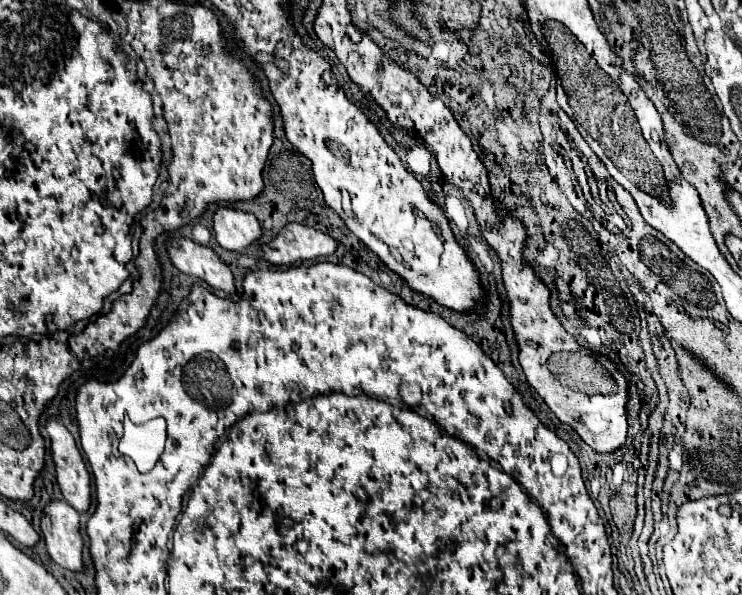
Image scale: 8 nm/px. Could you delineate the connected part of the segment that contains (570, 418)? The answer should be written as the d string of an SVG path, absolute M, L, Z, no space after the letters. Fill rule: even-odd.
M522 246L520 248L492 248L492 250L496 250L500 264L502 264L502 280L504 280L506 296L510 302L510 326L516 336L516 344L520 350L518 360L520 360L520 366L524 370L526 378L528 378L528 384L544 398L544 402L560 418L560 422L572 426L576 430L576 434L588 446L592 446L596 452L614 452L616 448L620 448L624 444L626 430L628 430L626 412L624 412L624 404L628 399L627 379L608 360L604 365L602 358L598 362L598 358L586 356L586 362L584 362L584 348L574 350L574 348L578 348L578 344L560 326L560 322L552 314L552 310L548 306L550 292L540 282L540 278L536 278L530 264L524 262ZM564 350L574 350L574 352L564 352ZM554 352L564 352L564 380L562 380L562 384L568 384L570 388L562 386L560 380L548 370L546 362L548 362L550 354L554 354ZM574 388L578 388L578 390L574 390ZM582 392L602 392L602 394L610 392L610 394L588 396Z

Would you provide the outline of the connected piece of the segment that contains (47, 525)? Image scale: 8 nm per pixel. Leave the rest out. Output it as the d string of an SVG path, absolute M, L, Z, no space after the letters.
M50 500L46 504L40 528L52 560L66 570L82 570L80 514L66 500Z

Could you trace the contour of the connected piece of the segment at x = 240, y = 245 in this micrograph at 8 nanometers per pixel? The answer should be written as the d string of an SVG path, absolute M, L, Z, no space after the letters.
M218 206L214 212L214 236L226 250L242 252L262 234L254 214L230 206Z

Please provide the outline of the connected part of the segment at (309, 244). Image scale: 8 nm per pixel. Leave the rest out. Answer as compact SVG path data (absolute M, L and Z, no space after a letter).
M288 224L286 230L288 234L278 234L272 242L262 244L262 252L270 264L292 264L336 252L336 240L316 228Z

